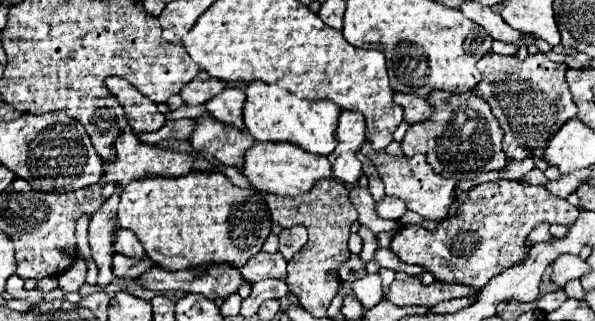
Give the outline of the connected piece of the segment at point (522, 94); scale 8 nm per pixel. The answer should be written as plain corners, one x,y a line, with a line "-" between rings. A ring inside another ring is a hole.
490,52
480,58
478,70
482,72
482,80
476,86
476,94
490,104
492,114
500,122
500,126
504,130
504,152
510,160
542,158
544,148
546,148
548,140
552,138
552,134
556,134
556,130
560,130
560,126
564,122
568,122
570,118
574,118
578,114
578,108
572,102
572,96
570,96
570,90
566,84
566,76
564,76
568,66
550,62
548,56
542,52
528,56
524,62
520,62
516,56
498,56
498,54

